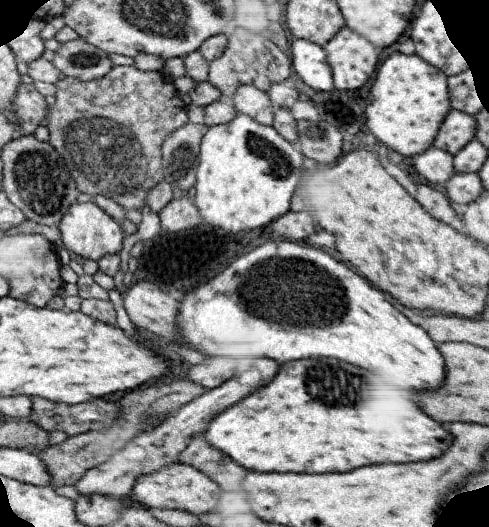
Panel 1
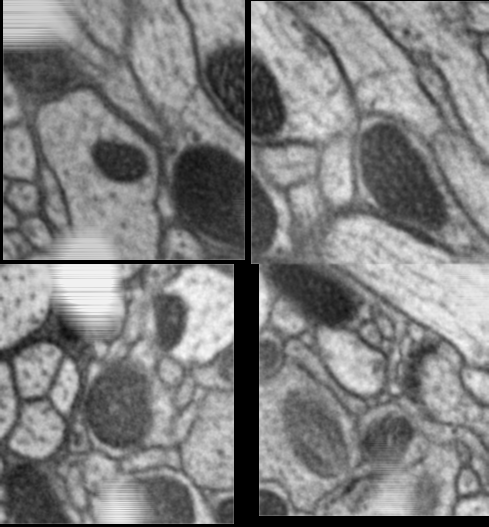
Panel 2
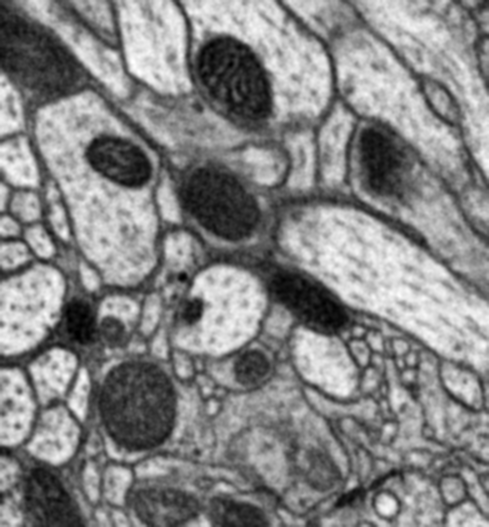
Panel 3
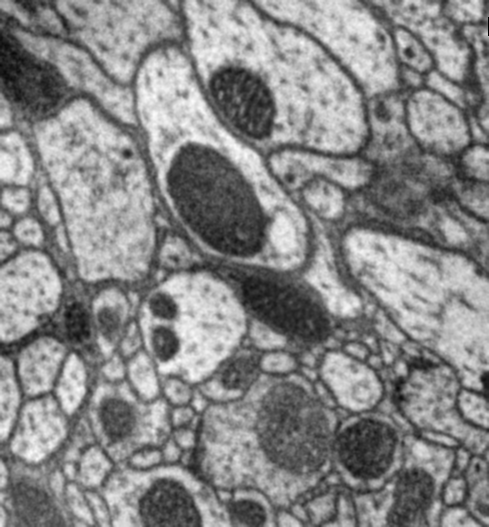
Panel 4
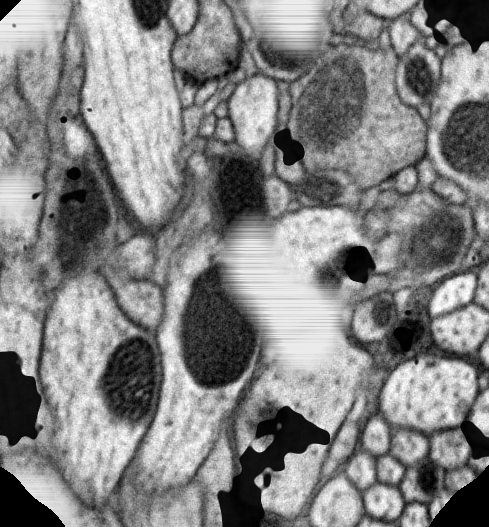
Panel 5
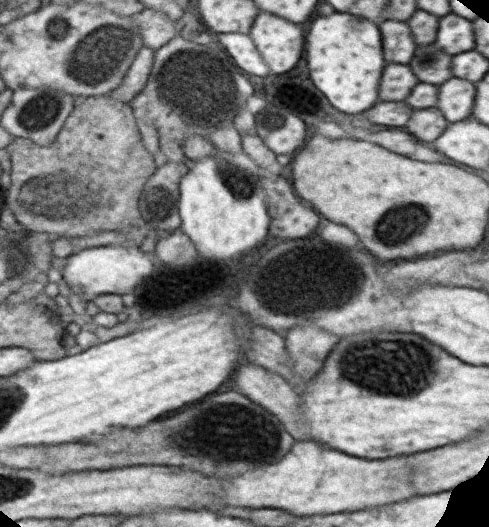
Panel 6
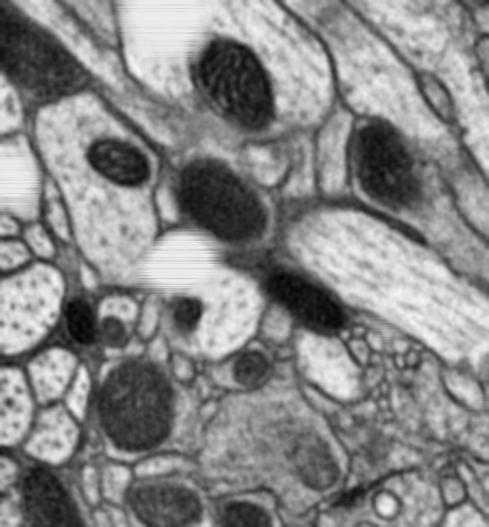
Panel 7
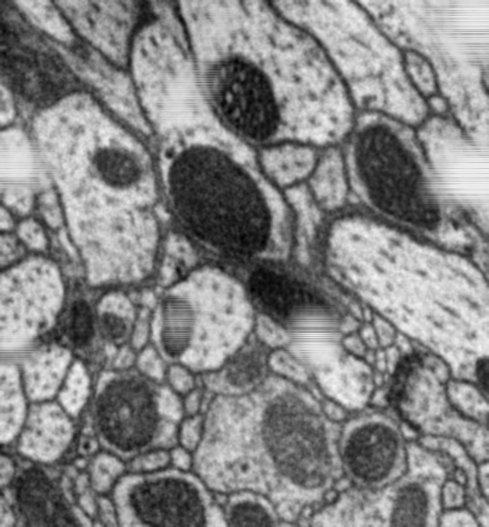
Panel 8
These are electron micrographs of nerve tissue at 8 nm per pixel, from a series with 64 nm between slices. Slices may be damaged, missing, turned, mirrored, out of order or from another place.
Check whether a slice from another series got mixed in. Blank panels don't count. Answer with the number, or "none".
none

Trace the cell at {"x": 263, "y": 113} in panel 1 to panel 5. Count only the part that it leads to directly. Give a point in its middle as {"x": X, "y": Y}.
{"x": 387, "y": 258}

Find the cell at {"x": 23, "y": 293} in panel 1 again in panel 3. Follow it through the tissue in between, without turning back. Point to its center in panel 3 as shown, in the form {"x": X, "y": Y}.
{"x": 487, "y": 437}

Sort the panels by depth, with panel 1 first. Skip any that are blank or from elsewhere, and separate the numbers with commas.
1, 4, 5, 8, 2, 6, 7, 3

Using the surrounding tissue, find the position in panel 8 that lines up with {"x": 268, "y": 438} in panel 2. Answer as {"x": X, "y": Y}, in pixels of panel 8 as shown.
{"x": 254, "y": 449}

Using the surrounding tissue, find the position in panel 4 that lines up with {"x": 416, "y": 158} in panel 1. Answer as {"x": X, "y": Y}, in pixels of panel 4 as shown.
{"x": 39, "y": 245}

